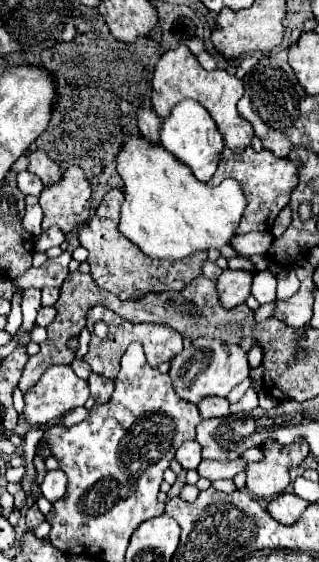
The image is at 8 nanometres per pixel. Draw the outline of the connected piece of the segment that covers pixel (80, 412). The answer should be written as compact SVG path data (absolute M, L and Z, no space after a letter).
M76 407L76 409L72 409L72 411L68 411L62 419L60 419L60 423L64 423L64 425L74 425L74 423L80 423L80 421L84 421L88 417L88 409L86 407Z

